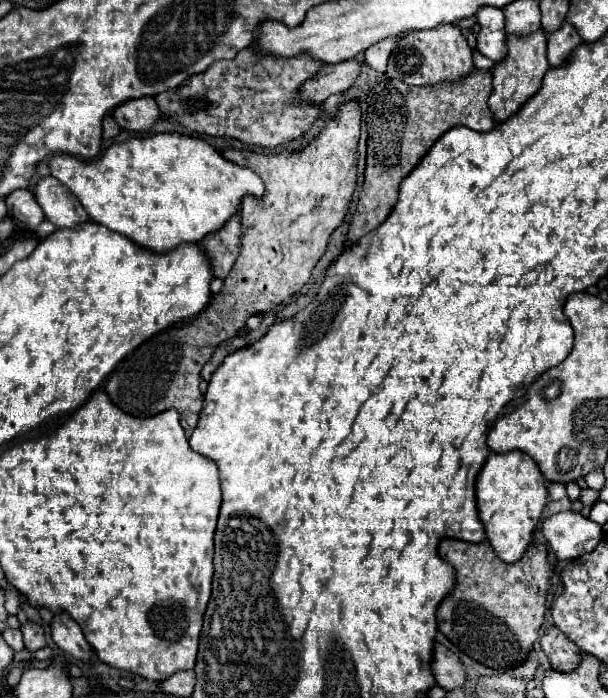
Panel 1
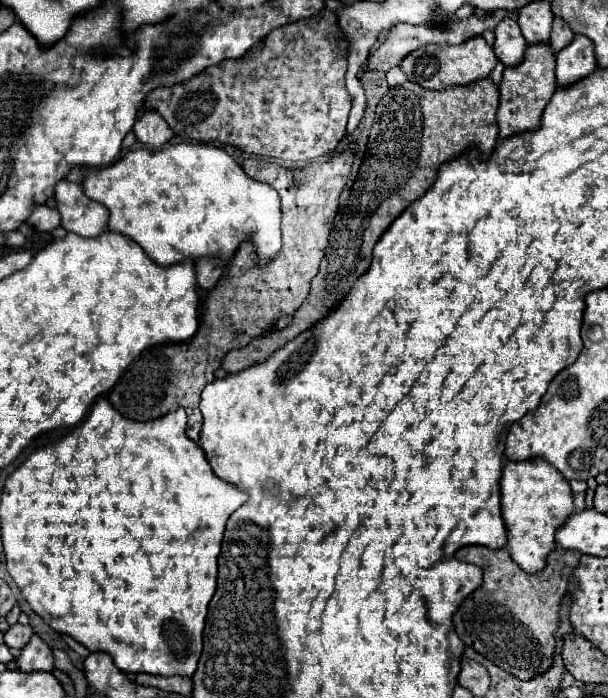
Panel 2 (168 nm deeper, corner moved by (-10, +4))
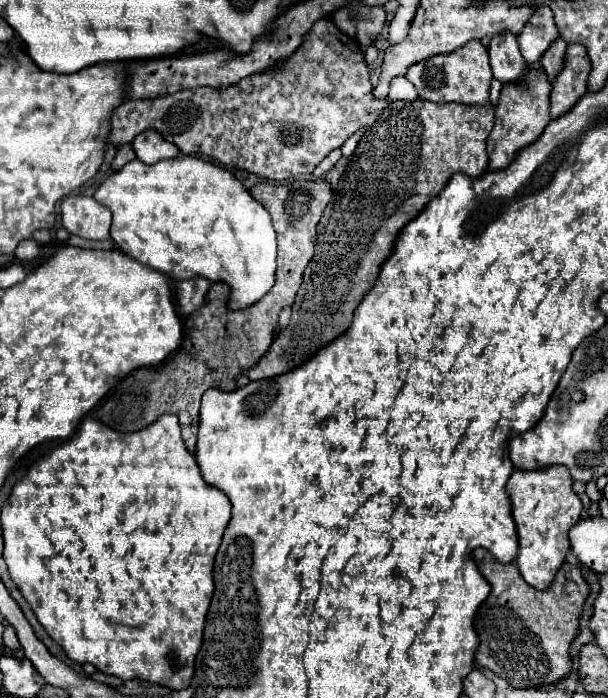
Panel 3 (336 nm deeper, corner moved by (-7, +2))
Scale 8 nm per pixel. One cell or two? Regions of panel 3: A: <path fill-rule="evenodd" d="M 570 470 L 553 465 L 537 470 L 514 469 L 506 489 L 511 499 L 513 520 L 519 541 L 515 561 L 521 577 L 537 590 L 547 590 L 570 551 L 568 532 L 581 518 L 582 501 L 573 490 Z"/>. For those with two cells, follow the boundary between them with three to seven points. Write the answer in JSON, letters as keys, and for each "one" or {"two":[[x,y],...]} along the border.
{"A":"one"}

